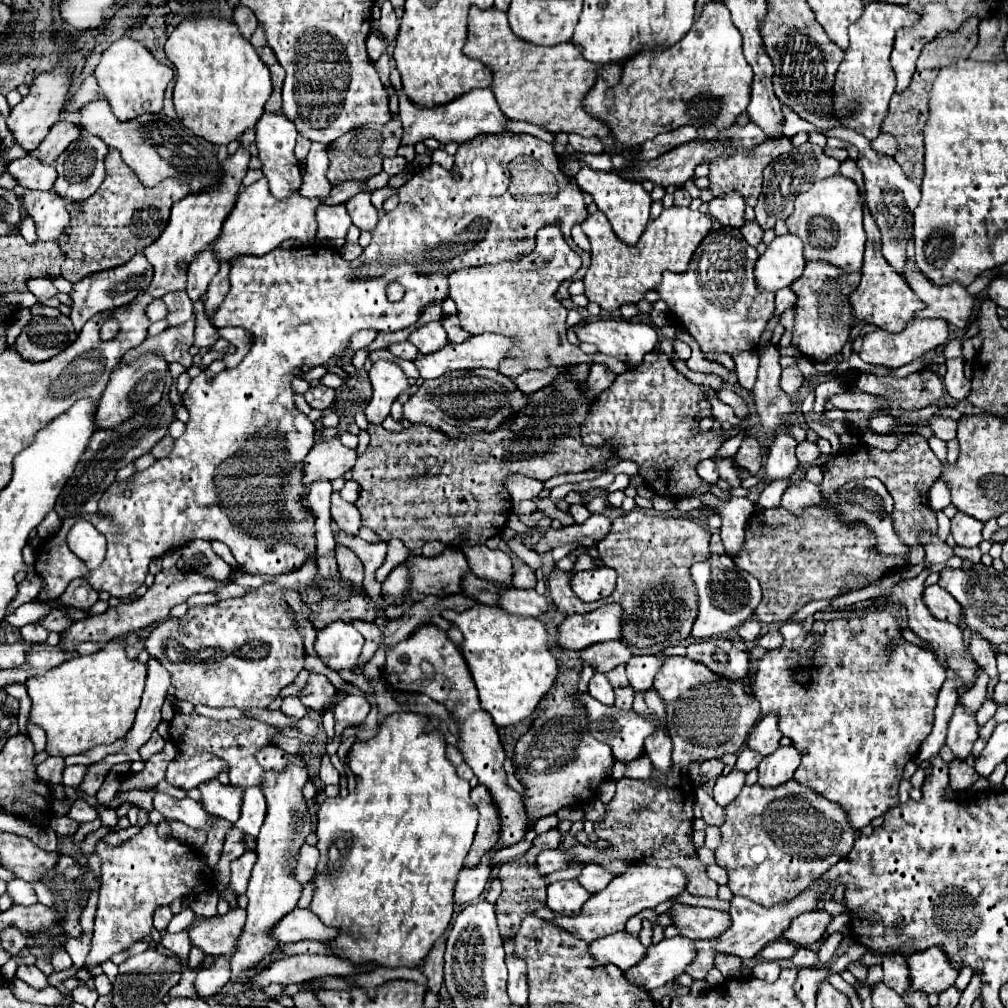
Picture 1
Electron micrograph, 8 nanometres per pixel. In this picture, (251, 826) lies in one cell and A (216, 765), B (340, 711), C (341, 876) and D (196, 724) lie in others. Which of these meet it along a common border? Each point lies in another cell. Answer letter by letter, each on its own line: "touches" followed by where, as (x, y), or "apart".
A: apart
B: apart
C: apart
D: touches (253, 785)

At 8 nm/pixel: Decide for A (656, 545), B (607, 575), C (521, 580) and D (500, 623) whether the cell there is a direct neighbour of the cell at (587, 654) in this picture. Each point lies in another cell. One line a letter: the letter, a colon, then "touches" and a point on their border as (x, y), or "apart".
A: touches (623, 642)
B: apart
C: apart
D: apart

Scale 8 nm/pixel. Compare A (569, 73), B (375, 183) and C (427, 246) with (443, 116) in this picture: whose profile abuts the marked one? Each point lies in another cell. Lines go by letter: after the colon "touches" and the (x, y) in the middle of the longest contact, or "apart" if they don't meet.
A: touches (498, 104)
B: apart
C: touches (482, 133)

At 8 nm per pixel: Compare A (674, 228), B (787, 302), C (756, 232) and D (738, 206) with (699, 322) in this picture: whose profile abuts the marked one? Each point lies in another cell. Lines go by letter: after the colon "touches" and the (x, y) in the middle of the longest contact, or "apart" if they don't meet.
A: touches (687, 266)
B: touches (774, 303)
C: touches (745, 240)
D: touches (731, 227)

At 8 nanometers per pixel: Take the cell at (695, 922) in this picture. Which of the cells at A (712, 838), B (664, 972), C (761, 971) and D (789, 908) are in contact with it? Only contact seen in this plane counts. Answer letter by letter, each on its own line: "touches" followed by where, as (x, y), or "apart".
A: apart
B: touches (687, 937)
C: apart
D: touches (722, 933)

